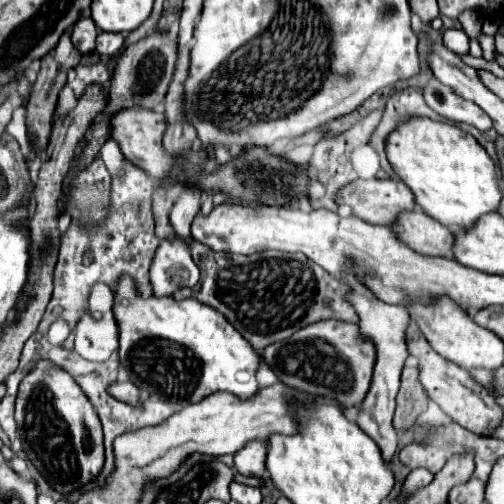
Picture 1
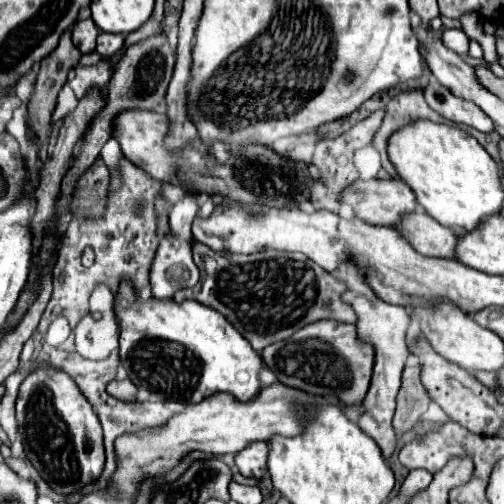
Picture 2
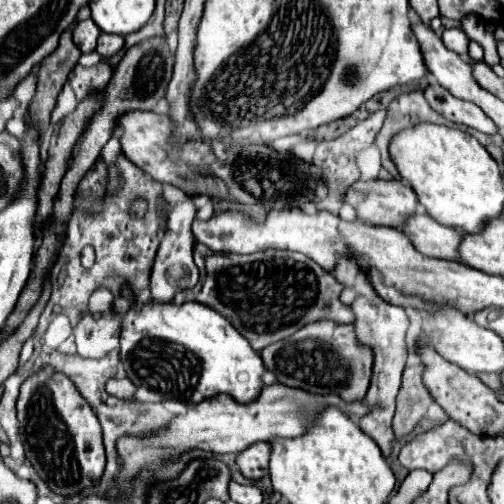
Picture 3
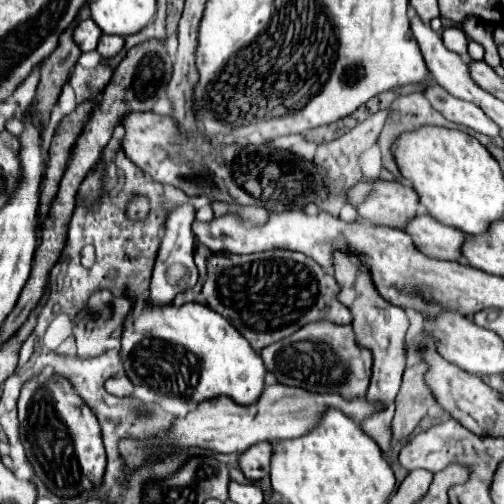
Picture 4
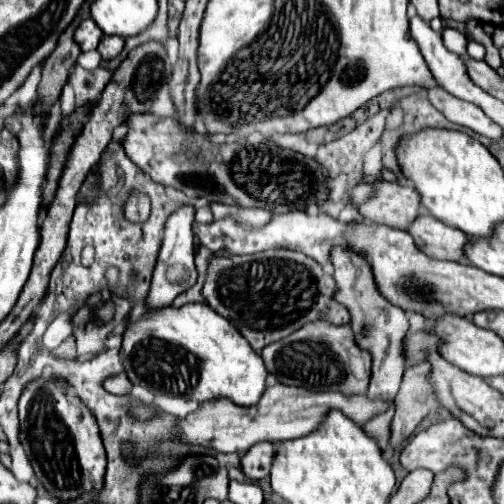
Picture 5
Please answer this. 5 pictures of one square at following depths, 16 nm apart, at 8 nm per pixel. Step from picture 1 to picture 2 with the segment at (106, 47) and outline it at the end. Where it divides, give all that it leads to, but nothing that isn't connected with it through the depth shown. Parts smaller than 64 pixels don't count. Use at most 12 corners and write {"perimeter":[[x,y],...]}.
{"perimeter":[[100,34],[96,52],[110,58],[124,46],[122,34]]}

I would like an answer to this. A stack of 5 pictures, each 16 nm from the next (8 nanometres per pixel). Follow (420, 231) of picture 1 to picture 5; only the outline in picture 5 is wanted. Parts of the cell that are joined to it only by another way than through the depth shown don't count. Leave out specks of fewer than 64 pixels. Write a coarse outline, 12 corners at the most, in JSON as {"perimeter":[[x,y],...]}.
{"perimeter":[[430,214],[408,228],[436,260],[468,262],[470,238]]}

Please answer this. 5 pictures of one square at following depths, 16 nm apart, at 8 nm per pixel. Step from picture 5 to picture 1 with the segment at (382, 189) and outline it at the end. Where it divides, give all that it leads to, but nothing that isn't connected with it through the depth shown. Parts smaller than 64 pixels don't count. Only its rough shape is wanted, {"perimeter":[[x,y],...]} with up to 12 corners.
{"perimeter":[[398,178],[354,180],[338,192],[368,224],[396,224],[416,206]]}

